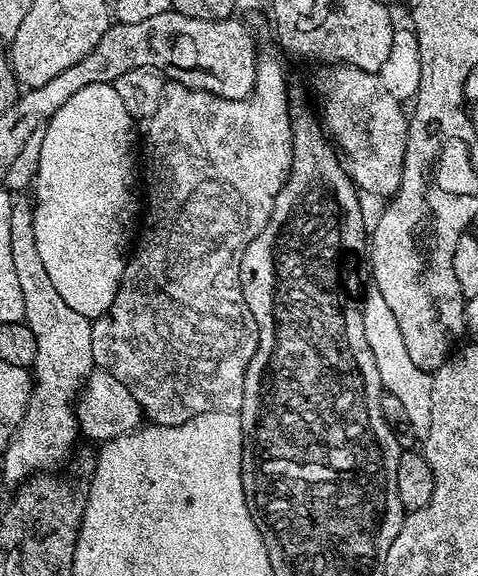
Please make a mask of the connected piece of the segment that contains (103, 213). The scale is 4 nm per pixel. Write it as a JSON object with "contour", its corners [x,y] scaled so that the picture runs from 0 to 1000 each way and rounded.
{"contour":[[[203,146],[201,149],[176,149],[176,156],[159,156],[159,163],[151,163],[151,170],[142,170],[142,177],[134,177],[134,184],[126,184],[126,191],[117,191],[117,198],[109,198],[109,205],[96,210],[88,229],[79,300],[73,302],[67,321],[75,427],[84,434],[84,450],[92,453],[92,469],[100,469],[100,483],[109,483],[109,497],[117,497],[126,517],[134,517],[134,524],[142,524],[142,531],[151,531],[151,538],[159,538],[159,545],[176,545],[192,559],[222,543],[226,531],[234,531],[234,524],[243,517],[255,477],[264,467],[268,432],[274,429],[276,405],[285,396],[285,377],[293,368],[291,349],[289,354],[280,349],[280,271],[272,266],[280,257],[280,220],[285,220],[285,210],[278,201],[268,198],[268,191],[251,172],[251,163],[243,163],[236,146]]]}

